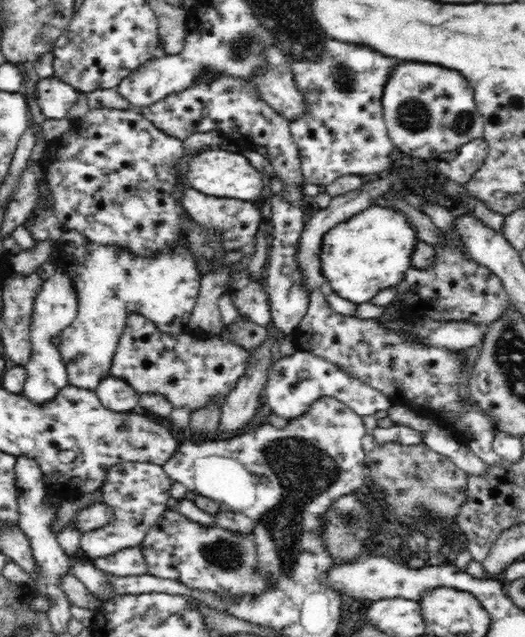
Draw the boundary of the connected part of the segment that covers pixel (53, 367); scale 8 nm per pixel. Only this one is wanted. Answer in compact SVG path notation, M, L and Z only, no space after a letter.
M58 268L56 273L44 280L40 285L39 293L36 293L34 307L32 307L32 329L31 329L31 346L32 353L28 363L25 365L26 379L23 393L30 401L34 403L46 403L56 393L68 385L68 374L66 366L62 362L62 356L58 348L52 344L51 339L60 336L62 331L76 321L78 313L78 300L76 288L72 278Z

